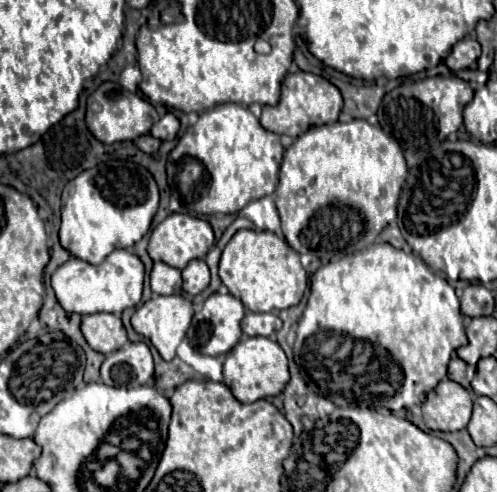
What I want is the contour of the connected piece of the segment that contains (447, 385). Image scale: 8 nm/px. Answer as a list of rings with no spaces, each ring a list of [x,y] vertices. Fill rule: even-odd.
[[[444,378],[422,404],[424,424],[430,430],[454,432],[466,428],[472,414],[470,394],[456,382]]]

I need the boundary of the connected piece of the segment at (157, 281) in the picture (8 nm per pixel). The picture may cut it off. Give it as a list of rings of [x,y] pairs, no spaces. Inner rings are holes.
[[[154,262],[154,268],[150,272],[150,286],[154,294],[180,294],[182,292],[180,270],[164,262]]]

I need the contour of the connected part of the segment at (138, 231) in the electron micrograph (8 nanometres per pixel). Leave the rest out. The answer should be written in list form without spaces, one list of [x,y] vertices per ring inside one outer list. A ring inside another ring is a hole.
[[[120,162],[98,164],[64,186],[60,244],[80,260],[102,264],[110,252],[132,248],[150,230],[156,210],[158,186],[144,166],[130,162],[124,166]]]

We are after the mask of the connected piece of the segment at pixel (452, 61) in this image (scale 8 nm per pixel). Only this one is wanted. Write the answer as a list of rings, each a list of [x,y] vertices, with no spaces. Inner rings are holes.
[[[464,38],[454,46],[452,54],[446,58],[446,64],[452,72],[458,72],[464,68],[474,68],[478,58],[480,58],[480,44],[472,38]]]

